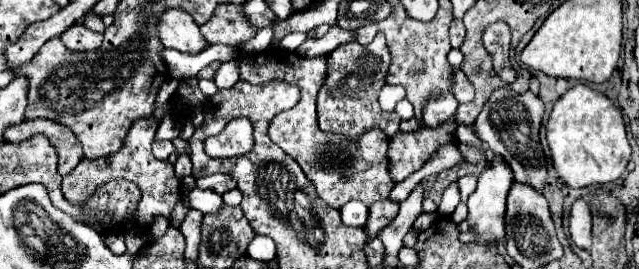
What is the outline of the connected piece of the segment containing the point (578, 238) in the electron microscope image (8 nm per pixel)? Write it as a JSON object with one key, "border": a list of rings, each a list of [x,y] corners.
{"border":[[[576,200],[570,212],[570,240],[578,246],[588,250],[592,246],[592,210],[586,200]]]}

